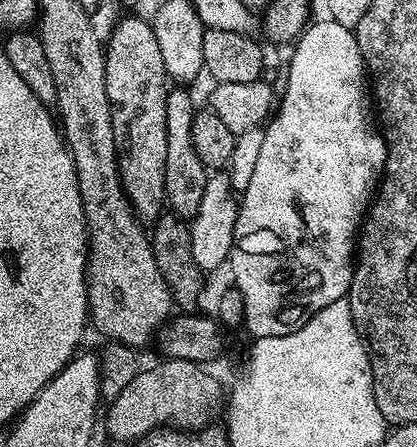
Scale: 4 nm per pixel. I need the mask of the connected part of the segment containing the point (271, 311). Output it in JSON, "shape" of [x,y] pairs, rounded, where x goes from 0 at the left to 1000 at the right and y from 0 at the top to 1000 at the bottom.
{"shape":[[[791,43],[748,45],[705,94],[703,114],[688,154],[688,192],[664,226],[655,260],[638,273],[626,311],[626,340],[607,383],[607,400],[597,400],[597,418],[580,432],[571,452],[573,479],[564,501],[564,555],[549,577],[549,604],[564,617],[561,644],[573,647],[585,671],[585,709],[580,725],[604,745],[604,756],[671,754],[712,740],[760,696],[789,687],[789,678],[825,671],[842,647],[842,617],[851,611],[856,582],[856,523],[863,519],[871,488],[894,450],[894,434],[911,412],[928,365],[928,322],[918,318],[916,295],[904,286],[894,260],[894,226],[885,215],[885,190],[875,179],[875,148],[861,98],[844,67],[818,60],[818,51]]]}

